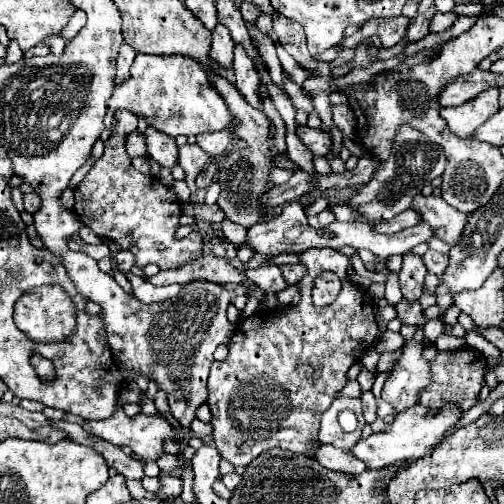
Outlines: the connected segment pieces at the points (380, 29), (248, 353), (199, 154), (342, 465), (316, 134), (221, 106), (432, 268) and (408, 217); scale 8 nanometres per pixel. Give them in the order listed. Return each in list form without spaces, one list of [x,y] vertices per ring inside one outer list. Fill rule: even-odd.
[[[403,15],[393,19],[371,19],[365,25],[361,25],[361,37],[377,35],[381,39],[381,47],[391,49],[403,39],[407,25],[409,25],[409,19]]]
[[[313,247],[299,255],[299,263],[307,269],[307,275],[297,281],[301,299],[295,307],[281,307],[271,311],[257,311],[239,323],[235,335],[229,341],[229,355],[225,361],[215,361],[209,373],[209,399],[207,405],[213,413],[213,439],[219,455],[227,459],[233,467],[245,467],[263,451],[281,447],[297,455],[313,457],[319,445],[317,427],[321,415],[337,393],[347,383],[347,371],[361,355],[371,347],[377,335],[377,321],[373,313],[371,297],[345,281],[349,259],[329,247]],[[333,271],[341,277],[343,289],[335,303],[327,307],[315,307],[311,303],[313,281],[319,273]]]
[[[185,143],[179,147],[179,165],[185,169],[186,178],[189,188],[193,193],[197,192],[195,177],[209,165],[209,155],[197,147],[197,143]]]
[[[321,445],[321,447],[317,447],[317,461],[319,461],[325,469],[343,473],[343,475],[347,475],[349,479],[355,479],[357,475],[361,475],[363,471],[367,471],[365,463],[361,463],[357,457],[353,457],[351,453],[345,453],[345,451],[337,449],[337,447],[331,447],[331,445]]]
[[[299,127],[297,129],[299,139],[309,147],[309,151],[313,155],[327,155],[329,147],[333,145],[329,133],[321,131],[321,129],[311,129],[311,127]]]
[[[137,55],[127,81],[115,87],[109,103],[109,111],[127,109],[137,117],[143,117],[149,127],[169,137],[177,135],[199,135],[235,125],[233,113],[209,83],[209,75],[195,59],[183,55]]]
[[[429,249],[421,259],[423,259],[427,271],[433,273],[433,275],[437,275],[437,277],[443,275],[443,271],[445,271],[445,267],[447,267],[447,263],[449,263],[449,257],[447,257],[447,255],[437,253],[437,251],[433,251],[433,249]]]
[[[407,209],[407,211],[403,211],[401,215],[397,215],[397,217],[393,217],[389,223],[379,223],[377,227],[373,227],[375,231],[381,231],[381,233],[397,233],[397,231],[401,231],[401,229],[405,229],[405,227],[413,227],[415,223],[419,221],[419,215],[413,211],[413,209]]]

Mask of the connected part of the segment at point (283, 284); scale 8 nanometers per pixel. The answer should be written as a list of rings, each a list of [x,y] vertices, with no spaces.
[[[257,267],[257,269],[249,269],[245,271],[245,277],[249,281],[253,281],[265,295],[269,293],[279,293],[283,289],[287,289],[287,281],[281,275],[279,267]]]

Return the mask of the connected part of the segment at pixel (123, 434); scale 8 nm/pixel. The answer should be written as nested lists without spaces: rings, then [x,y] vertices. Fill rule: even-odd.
[[[123,409],[115,411],[113,417],[103,419],[103,421],[85,421],[83,429],[89,435],[99,437],[103,441],[109,441],[113,445],[119,445],[119,447],[127,445],[127,447],[131,447],[135,457],[141,459],[141,461],[155,461],[155,459],[159,459],[163,455],[163,441],[165,441],[165,437],[177,437],[177,431],[169,423],[169,419],[161,417],[159,413],[155,417],[149,417],[149,415],[143,415],[143,413],[139,413],[135,417],[127,417],[123,413]]]

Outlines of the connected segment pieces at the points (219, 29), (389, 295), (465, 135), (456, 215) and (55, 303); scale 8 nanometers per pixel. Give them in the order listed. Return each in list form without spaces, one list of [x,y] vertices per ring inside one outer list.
[[[217,25],[213,31],[213,41],[211,41],[211,57],[221,65],[221,67],[231,67],[233,65],[233,39],[229,35],[229,29],[225,25]]]
[[[395,273],[387,275],[387,283],[385,283],[385,299],[389,305],[397,305],[403,297],[401,297],[401,289],[399,289],[399,279]]]
[[[489,87],[477,95],[477,99],[469,99],[469,103],[457,105],[457,107],[447,107],[441,109],[441,117],[445,119],[447,127],[461,139],[471,139],[475,129],[485,123],[491,115],[499,111],[499,101],[497,101],[497,87]]]
[[[417,195],[413,201],[413,209],[421,213],[423,221],[429,223],[429,227],[433,227],[435,237],[439,237],[451,247],[461,241],[461,235],[467,223],[465,213],[453,209],[449,203],[445,203],[441,197],[435,197],[435,195],[429,195],[429,197]]]
[[[41,285],[37,289],[25,291],[25,295],[21,295],[17,299],[13,321],[31,341],[59,343],[59,341],[65,341],[67,337],[73,335],[73,331],[77,327],[77,309],[63,287]]]

